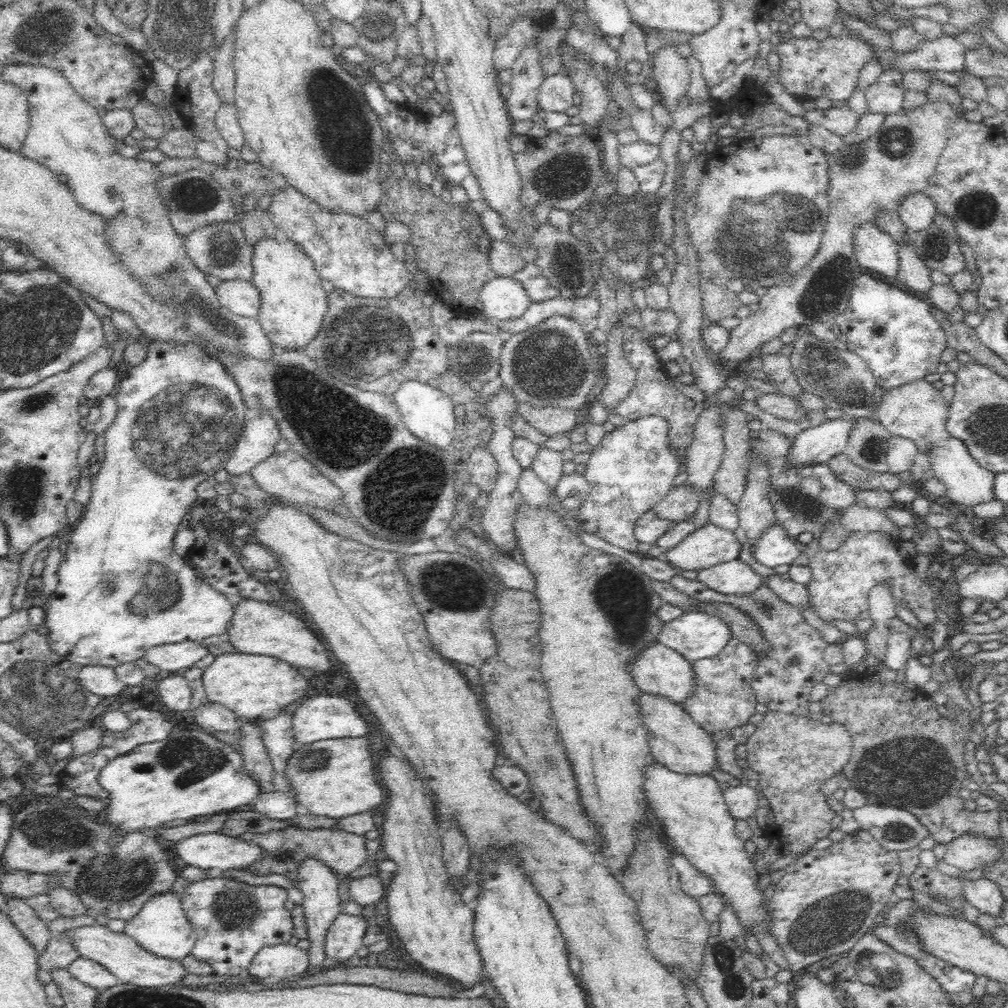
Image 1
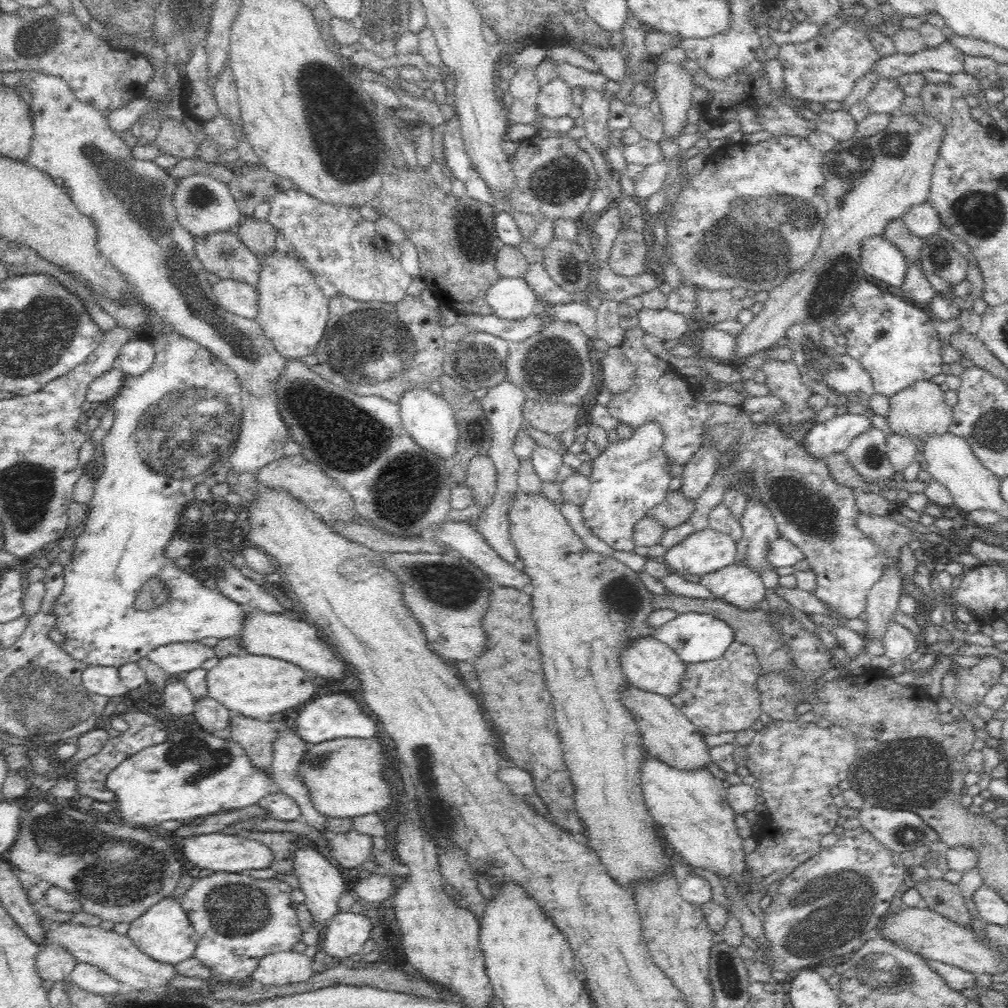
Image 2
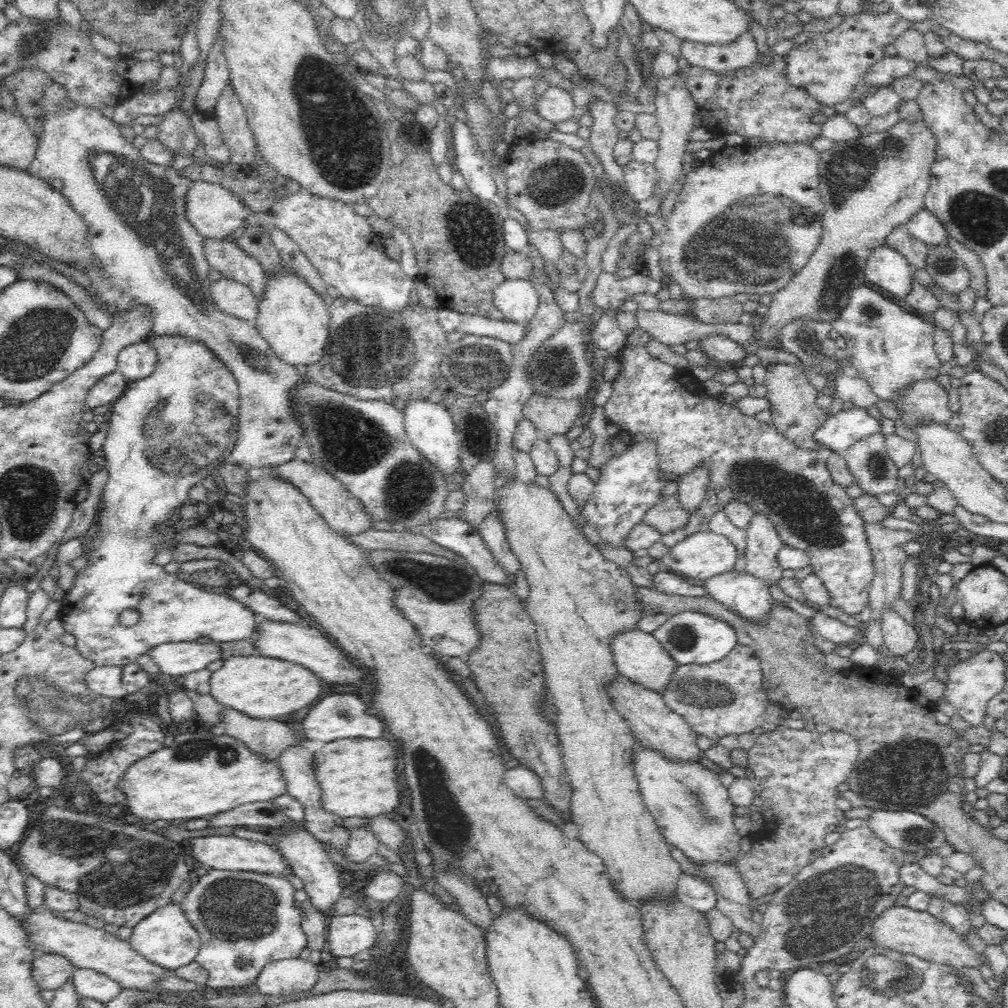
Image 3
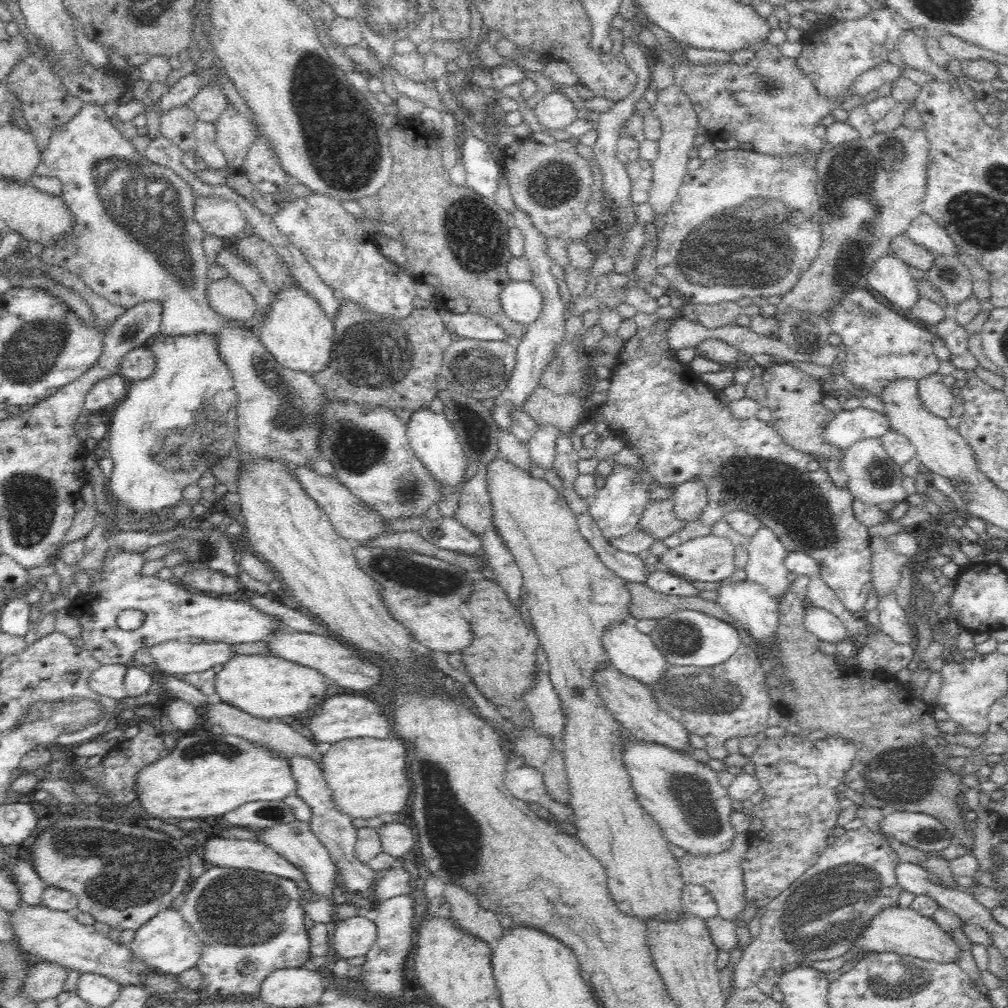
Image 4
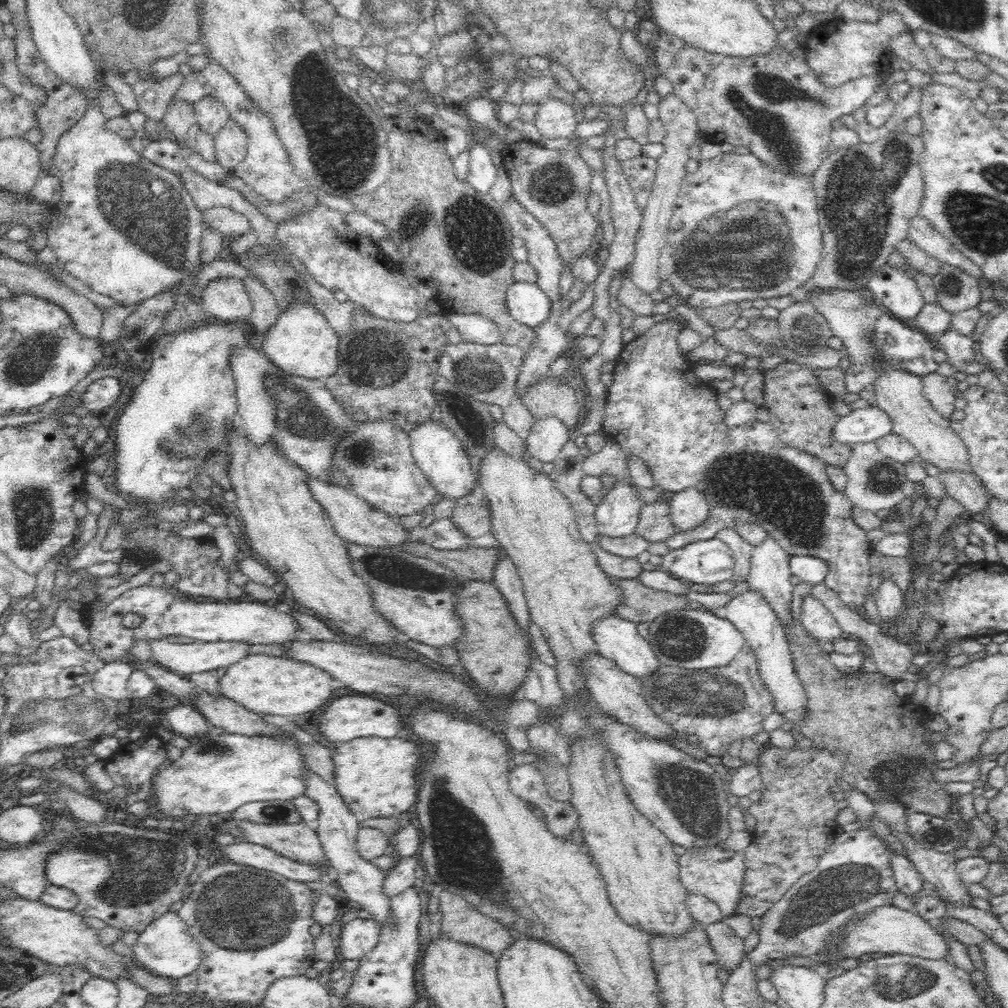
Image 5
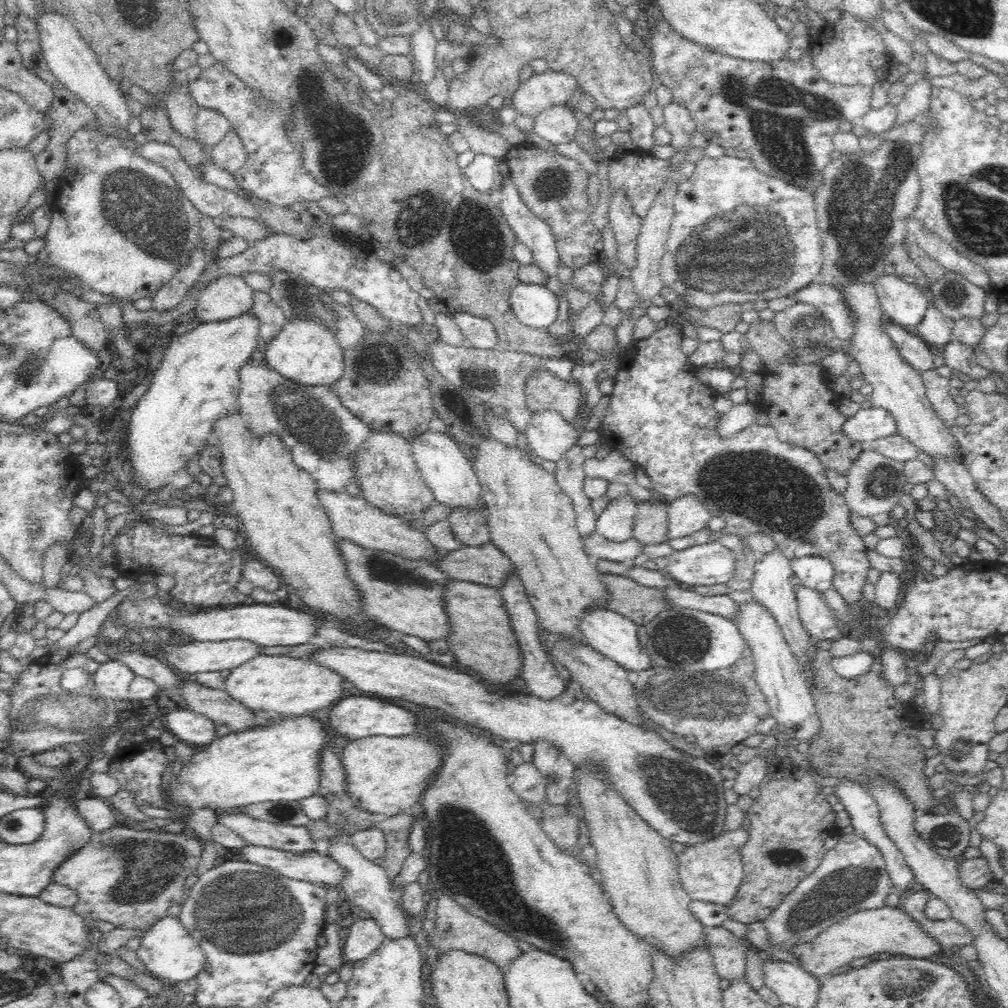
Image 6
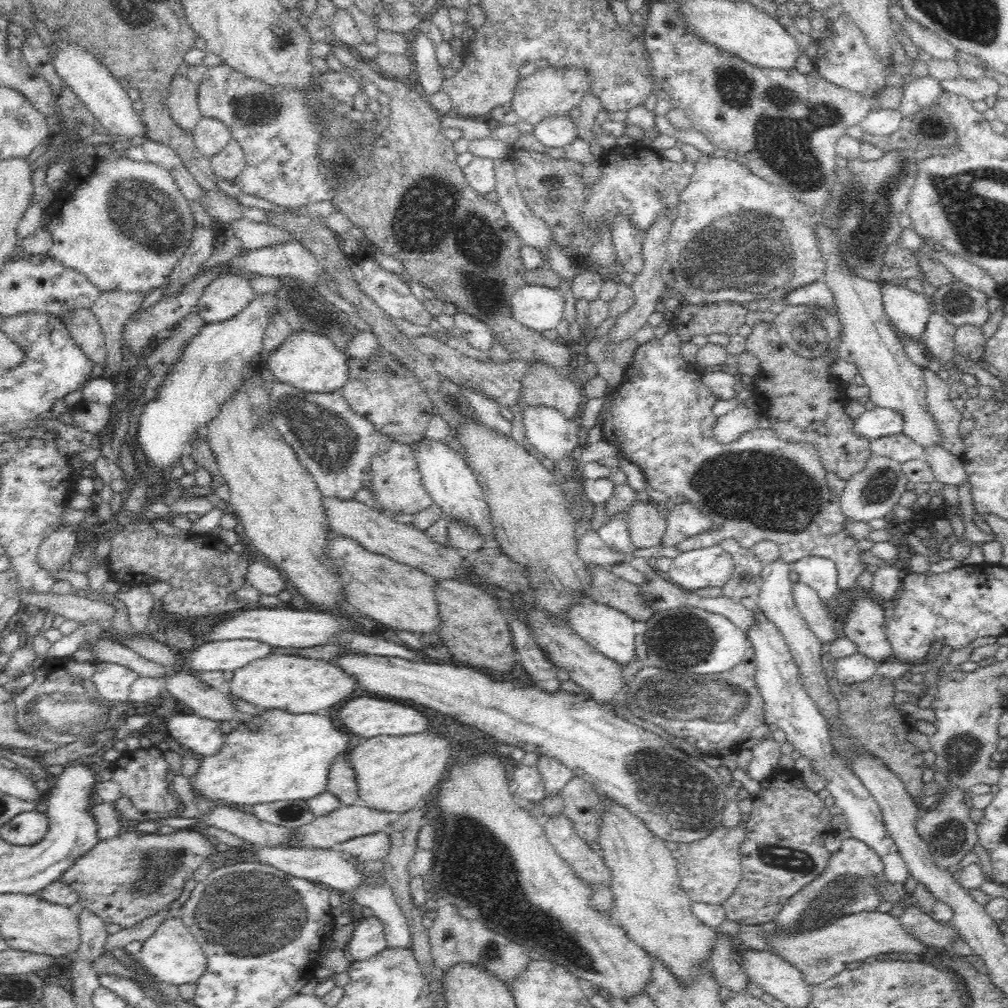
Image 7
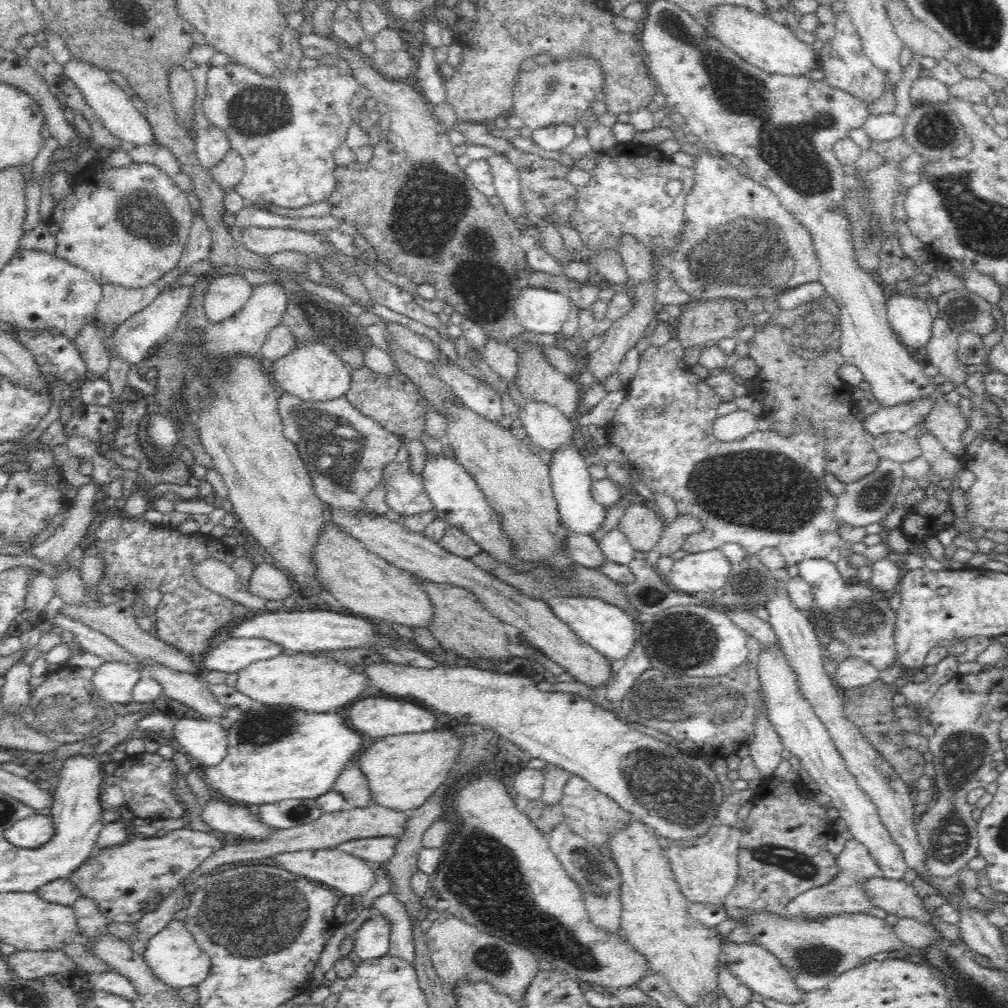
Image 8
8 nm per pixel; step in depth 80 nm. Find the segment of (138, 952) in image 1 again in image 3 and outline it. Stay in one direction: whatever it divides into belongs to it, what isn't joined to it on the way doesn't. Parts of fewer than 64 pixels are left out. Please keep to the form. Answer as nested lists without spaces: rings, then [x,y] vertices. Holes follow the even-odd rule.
[[[47,886],[43,896],[47,910],[30,910],[22,919],[20,927],[26,933],[26,941],[36,955],[60,955],[70,962],[72,968],[90,969],[109,976],[122,986],[123,989],[132,988],[146,991],[153,989],[158,978],[164,976],[167,970],[140,956],[129,941],[119,939],[116,934],[110,935],[104,929],[97,929],[86,923],[74,922],[56,915],[56,912],[69,912],[80,908],[77,896],[71,892],[60,890],[55,886]]]

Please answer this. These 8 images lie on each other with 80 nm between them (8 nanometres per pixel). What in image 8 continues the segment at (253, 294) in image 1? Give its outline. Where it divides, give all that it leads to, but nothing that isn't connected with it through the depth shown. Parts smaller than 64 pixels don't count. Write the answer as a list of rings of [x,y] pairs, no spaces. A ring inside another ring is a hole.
[[[240,274],[218,275],[208,286],[203,309],[210,325],[234,316],[253,293],[253,286]]]

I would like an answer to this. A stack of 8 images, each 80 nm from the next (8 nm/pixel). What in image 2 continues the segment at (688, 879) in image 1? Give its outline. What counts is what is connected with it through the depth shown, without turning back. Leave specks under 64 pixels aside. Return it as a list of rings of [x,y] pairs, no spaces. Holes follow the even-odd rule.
[[[674,862],[676,882],[678,883],[680,897],[687,903],[701,908],[704,904],[713,900],[710,883],[705,879],[694,875],[690,869]]]

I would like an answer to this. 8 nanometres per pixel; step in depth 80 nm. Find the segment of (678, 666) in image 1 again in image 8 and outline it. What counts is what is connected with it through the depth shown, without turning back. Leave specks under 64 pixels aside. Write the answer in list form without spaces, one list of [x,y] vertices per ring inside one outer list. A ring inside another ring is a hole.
[[[568,596],[568,598],[559,599],[556,597],[550,602],[550,608],[580,641],[602,654],[610,662],[626,660],[638,639],[637,619],[622,608],[604,602],[601,598]]]

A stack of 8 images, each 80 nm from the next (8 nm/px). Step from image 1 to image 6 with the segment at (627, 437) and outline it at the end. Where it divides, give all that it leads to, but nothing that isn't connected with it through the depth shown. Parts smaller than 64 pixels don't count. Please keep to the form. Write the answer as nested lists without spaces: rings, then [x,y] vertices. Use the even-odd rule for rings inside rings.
[[[626,495],[609,503],[597,518],[595,531],[606,541],[623,543],[632,539],[632,516],[636,514],[636,501],[632,495]]]

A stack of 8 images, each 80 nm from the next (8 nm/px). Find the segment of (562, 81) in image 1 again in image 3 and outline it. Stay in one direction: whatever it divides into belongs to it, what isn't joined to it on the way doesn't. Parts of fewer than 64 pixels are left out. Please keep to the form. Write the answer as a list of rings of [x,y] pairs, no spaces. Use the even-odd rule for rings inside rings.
[[[549,87],[540,98],[535,99],[533,106],[541,116],[541,126],[544,128],[569,121],[579,113],[572,101],[572,94],[558,87]]]

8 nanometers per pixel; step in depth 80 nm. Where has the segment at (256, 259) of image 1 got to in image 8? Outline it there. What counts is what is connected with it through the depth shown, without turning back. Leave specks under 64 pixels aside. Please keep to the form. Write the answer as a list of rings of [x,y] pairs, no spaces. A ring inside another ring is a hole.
[[[324,343],[298,345],[290,354],[273,362],[268,370],[279,392],[288,393],[300,401],[321,403],[342,398],[351,383],[350,369]]]

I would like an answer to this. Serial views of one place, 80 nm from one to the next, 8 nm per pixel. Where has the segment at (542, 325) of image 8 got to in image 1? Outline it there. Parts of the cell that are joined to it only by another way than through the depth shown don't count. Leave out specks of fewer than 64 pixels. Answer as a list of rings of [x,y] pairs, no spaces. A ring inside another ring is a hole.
[[[497,277],[488,282],[482,288],[480,298],[482,313],[502,321],[520,318],[534,303],[522,283],[511,277]]]

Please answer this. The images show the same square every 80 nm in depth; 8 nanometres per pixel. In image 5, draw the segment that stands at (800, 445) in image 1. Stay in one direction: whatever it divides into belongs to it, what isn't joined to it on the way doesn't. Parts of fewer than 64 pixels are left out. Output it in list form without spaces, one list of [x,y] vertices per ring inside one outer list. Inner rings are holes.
[[[872,405],[854,409],[847,416],[840,417],[834,428],[834,439],[844,444],[869,443],[892,433],[891,418]]]

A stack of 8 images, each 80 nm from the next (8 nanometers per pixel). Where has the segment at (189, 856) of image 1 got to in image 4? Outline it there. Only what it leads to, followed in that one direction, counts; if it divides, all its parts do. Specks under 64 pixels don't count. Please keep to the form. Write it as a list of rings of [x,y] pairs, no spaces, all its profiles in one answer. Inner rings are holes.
[[[216,835],[200,843],[209,866],[257,870],[294,882],[305,879],[305,872],[260,841],[226,840]]]

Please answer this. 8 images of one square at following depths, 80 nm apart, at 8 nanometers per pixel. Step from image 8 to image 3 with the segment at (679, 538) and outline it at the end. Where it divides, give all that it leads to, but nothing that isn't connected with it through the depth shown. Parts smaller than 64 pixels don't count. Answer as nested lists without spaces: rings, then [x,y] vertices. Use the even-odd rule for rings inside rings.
[[[706,467],[694,469],[677,482],[676,498],[682,511],[686,511],[691,518],[694,518],[694,514],[705,499],[708,483]]]

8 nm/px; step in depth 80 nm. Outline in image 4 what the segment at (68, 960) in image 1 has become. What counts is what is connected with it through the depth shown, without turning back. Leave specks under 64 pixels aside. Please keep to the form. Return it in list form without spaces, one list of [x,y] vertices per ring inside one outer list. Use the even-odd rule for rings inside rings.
[[[42,960],[25,972],[22,988],[18,995],[24,1001],[40,1004],[44,1000],[56,999],[63,990],[67,978],[66,969],[56,963]]]

